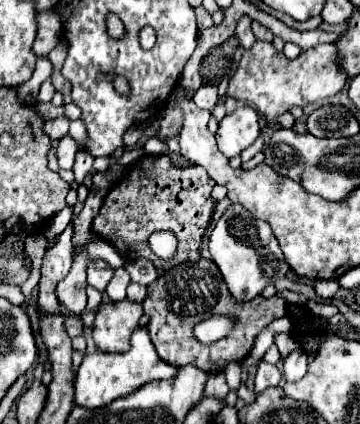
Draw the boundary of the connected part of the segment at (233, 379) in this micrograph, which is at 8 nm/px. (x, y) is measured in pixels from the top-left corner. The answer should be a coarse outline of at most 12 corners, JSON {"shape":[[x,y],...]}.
{"shape":[[238,364],[226,366],[226,382],[230,390],[242,384],[242,370]]}

